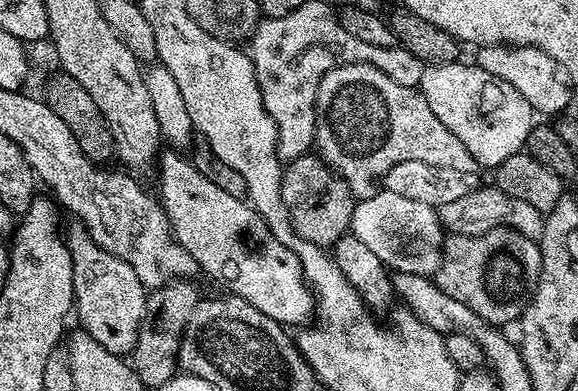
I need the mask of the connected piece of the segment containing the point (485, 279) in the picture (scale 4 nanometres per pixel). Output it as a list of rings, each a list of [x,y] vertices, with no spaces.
[[[496,228],[478,236],[446,235],[441,246],[441,265],[435,279],[443,294],[451,294],[451,298],[475,310],[479,318],[489,324],[506,326],[512,320],[514,323],[525,311],[540,273],[540,243],[513,228]]]

